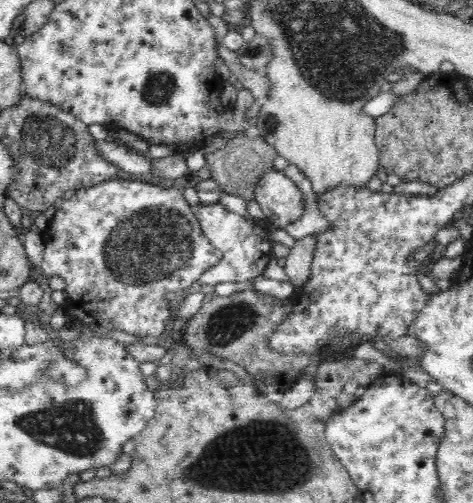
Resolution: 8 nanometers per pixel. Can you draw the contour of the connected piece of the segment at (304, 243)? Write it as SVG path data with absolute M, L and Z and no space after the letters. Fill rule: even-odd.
M316 234L302 238L282 261L286 276L295 288L300 288L308 280L316 244Z

